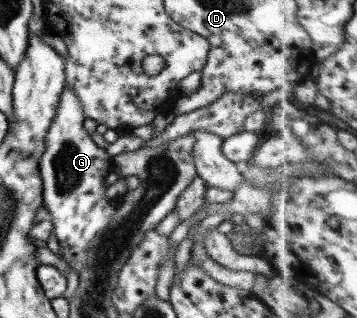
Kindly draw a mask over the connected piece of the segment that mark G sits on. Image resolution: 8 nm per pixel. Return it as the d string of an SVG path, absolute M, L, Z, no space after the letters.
M64 85L59 94L53 122L47 130L45 149L39 158L42 181L42 205L49 213L52 231L58 246L63 250L63 260L77 274L87 260L87 247L111 221L121 202L118 196L105 197L104 179L111 171L111 157L94 142L83 129L83 111L70 87Z

